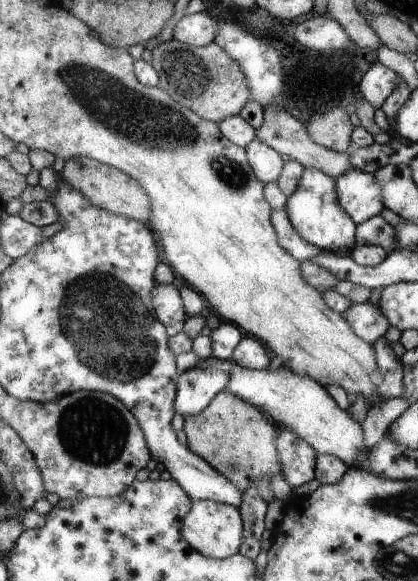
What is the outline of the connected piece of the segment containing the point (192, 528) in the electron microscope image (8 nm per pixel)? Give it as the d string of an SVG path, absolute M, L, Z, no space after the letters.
M197 500L191 503L191 509L182 522L183 539L187 540L195 551L208 558L225 559L239 553L243 541L243 521L240 509L227 503L213 500Z

